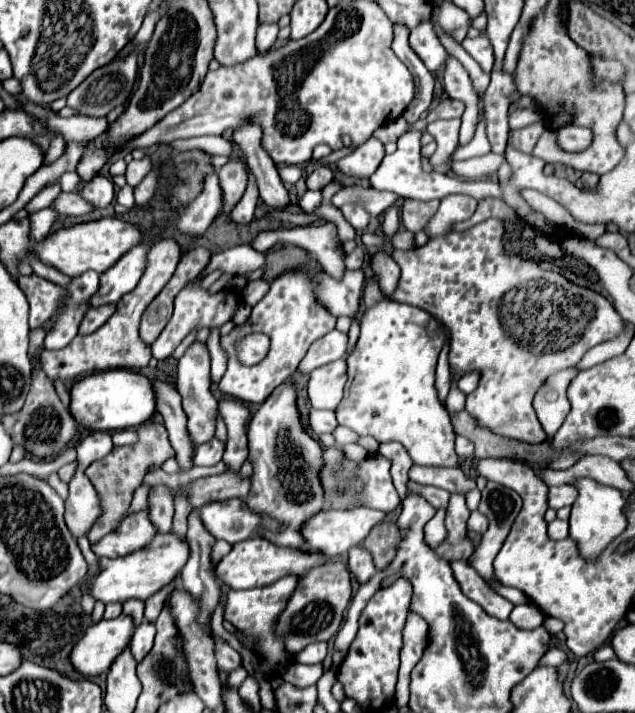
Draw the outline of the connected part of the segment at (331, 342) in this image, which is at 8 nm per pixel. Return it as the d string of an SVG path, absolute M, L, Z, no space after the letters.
M333 329L325 337L317 339L309 347L309 351L301 359L297 371L301 375L309 375L313 369L317 369L317 367L321 367L325 363L331 363L335 359L341 359L345 355L345 349L347 349L347 335L337 331L337 329Z

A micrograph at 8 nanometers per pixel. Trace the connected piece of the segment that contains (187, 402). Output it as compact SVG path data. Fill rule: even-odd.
M193 343L185 355L179 359L179 371L177 371L177 391L183 397L183 407L189 417L189 435L193 443L201 445L215 437L215 425L217 425L217 399L209 391L211 377L209 377L209 351L205 345Z

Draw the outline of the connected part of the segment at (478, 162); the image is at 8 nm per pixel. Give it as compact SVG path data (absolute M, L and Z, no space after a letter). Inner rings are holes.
M489 153L485 157L477 157L477 159L469 159L469 161L453 161L451 163L451 171L455 175L459 175L459 177L483 179L483 177L495 175L503 161L505 161L505 155Z

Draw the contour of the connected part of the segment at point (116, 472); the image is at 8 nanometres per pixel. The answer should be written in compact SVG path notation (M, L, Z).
M149 421L149 423L141 425L137 429L137 433L139 433L139 443L129 445L129 447L113 449L105 459L93 461L85 471L91 479L91 483L97 487L97 491L101 495L101 503L105 503L105 515L101 515L101 519L93 525L93 531L89 531L89 535L87 535L91 545L95 545L101 537L115 531L121 525L121 519L129 511L133 491L141 485L141 481L147 473L147 467L151 467L151 465L161 467L161 463L165 459L173 457L173 447L169 445L169 439L165 435L165 427L161 427L161 423Z

